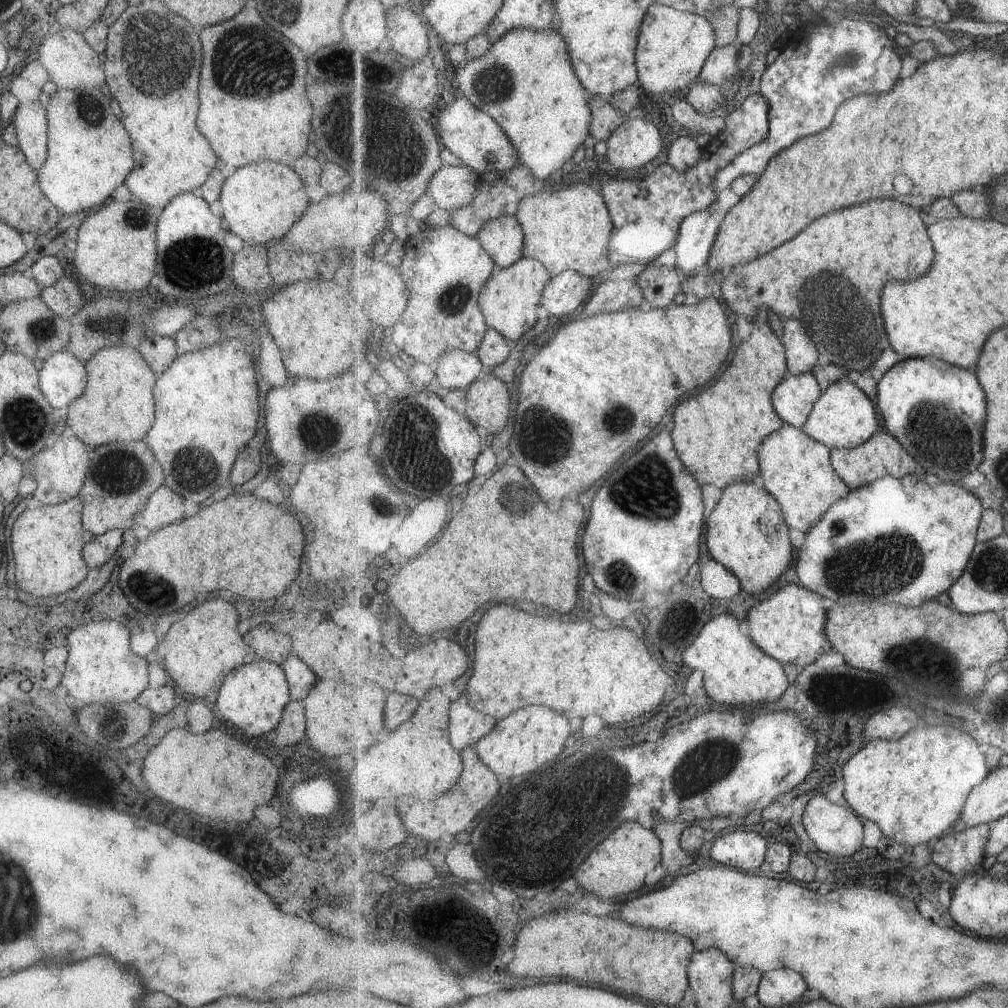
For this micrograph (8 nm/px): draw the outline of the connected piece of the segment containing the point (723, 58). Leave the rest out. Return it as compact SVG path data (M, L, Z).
M739 42L731 43L726 47L716 47L704 64L704 69L700 72L700 80L721 86L721 84L733 80L735 74L741 74L739 58L737 58L739 48L741 48Z

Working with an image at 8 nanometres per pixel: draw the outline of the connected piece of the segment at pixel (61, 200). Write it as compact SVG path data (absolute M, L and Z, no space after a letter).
M97 87L57 89L46 106L47 156L36 170L45 198L63 215L100 207L134 165L129 135Z

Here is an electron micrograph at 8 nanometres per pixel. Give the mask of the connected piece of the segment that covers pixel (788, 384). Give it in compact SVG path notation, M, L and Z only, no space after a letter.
M812 372L799 376L789 374L775 389L772 399L777 414L785 423L802 427L823 392L818 378Z

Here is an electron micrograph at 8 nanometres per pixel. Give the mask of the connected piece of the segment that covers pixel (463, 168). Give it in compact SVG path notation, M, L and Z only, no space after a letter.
M444 164L433 176L427 191L433 195L440 208L451 212L453 209L472 204L479 182L480 175L471 167L465 164Z

